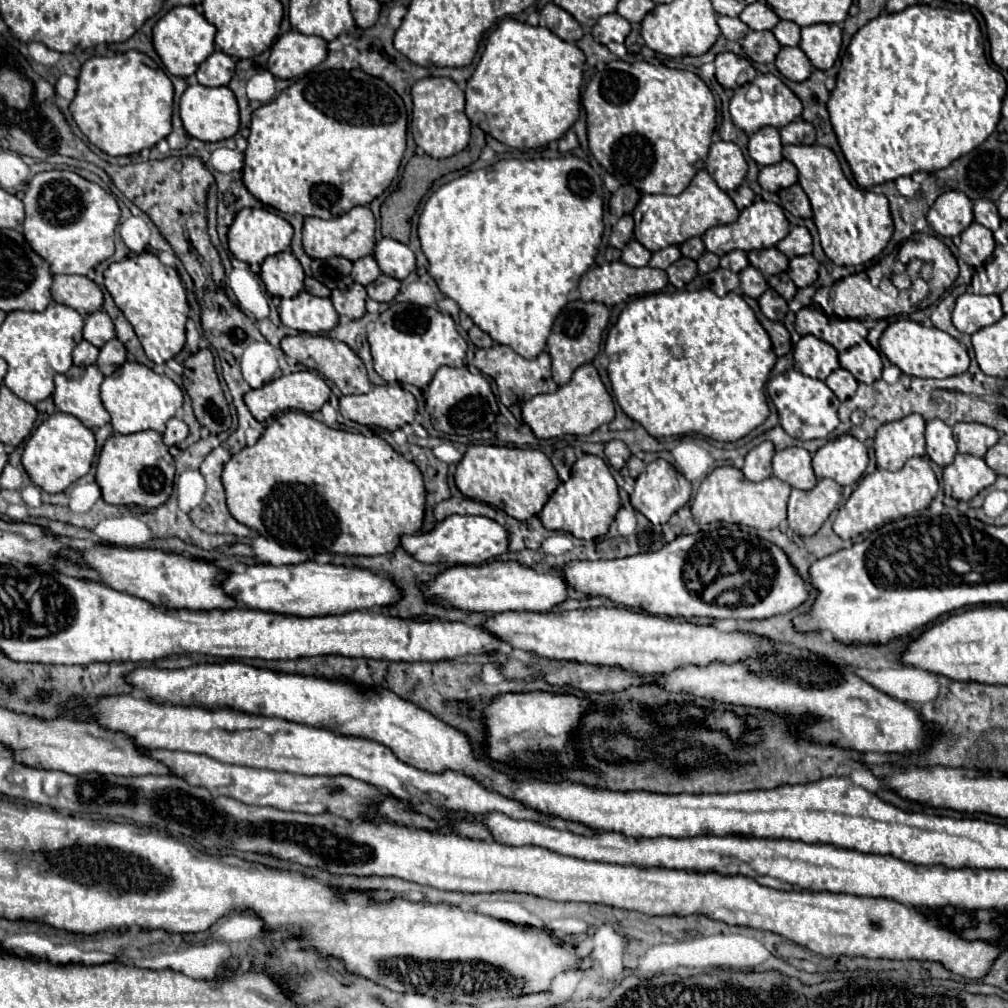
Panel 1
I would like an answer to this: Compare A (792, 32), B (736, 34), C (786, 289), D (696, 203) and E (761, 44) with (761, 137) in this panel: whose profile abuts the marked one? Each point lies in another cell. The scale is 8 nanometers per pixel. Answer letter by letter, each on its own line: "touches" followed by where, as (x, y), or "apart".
A: apart
B: apart
C: apart
D: apart
E: apart

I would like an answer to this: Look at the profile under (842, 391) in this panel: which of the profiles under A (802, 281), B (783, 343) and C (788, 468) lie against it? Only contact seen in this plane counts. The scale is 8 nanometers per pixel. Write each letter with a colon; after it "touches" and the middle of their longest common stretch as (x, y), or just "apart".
A: apart
B: apart
C: apart

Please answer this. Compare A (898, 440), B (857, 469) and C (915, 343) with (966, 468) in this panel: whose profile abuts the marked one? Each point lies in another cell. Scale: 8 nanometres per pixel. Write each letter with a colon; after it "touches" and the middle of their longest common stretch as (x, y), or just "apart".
A: apart
B: apart
C: apart

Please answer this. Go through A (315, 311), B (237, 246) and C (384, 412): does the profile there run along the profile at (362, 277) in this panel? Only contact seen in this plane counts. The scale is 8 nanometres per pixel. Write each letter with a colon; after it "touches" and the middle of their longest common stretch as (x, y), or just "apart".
A: apart
B: apart
C: apart

